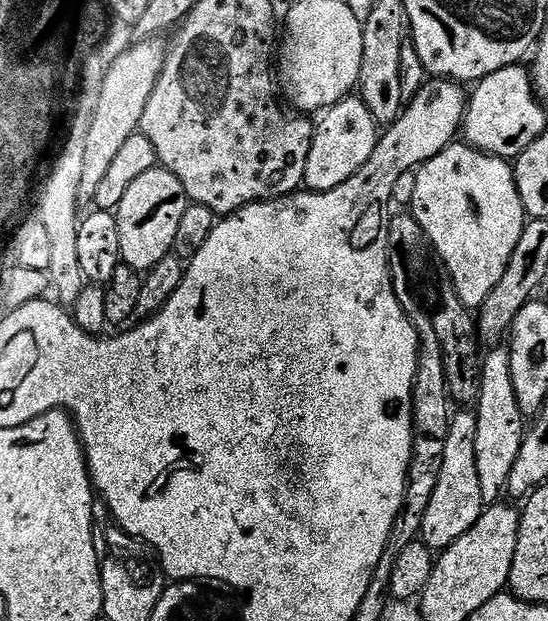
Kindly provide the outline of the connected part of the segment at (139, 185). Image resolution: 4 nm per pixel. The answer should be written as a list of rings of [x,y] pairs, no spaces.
[[[156,167],[145,171],[125,191],[118,209],[114,210],[117,219],[117,235],[121,235],[122,264],[140,271],[157,267],[161,259],[172,256],[177,239],[177,227],[181,224],[181,215],[185,215],[188,204],[185,187],[168,171]]]

